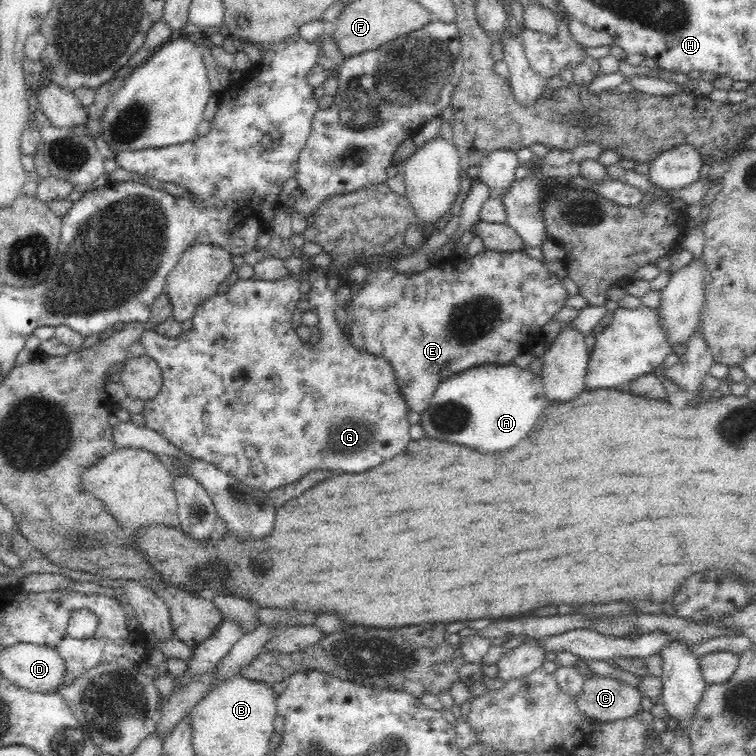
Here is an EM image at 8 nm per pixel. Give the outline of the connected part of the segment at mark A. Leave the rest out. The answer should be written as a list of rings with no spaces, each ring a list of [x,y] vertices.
[[[486,364],[454,374],[438,384],[432,400],[420,414],[427,438],[462,444],[478,452],[496,452],[516,446],[534,426],[548,399],[542,377],[509,364]]]

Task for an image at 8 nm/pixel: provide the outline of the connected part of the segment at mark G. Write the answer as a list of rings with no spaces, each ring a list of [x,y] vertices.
[[[314,268],[310,272],[310,294],[309,304],[311,311],[317,314],[319,324],[317,329],[321,334],[318,344],[310,345],[309,342],[301,342],[297,330],[292,328],[292,316],[297,310],[298,302],[301,300],[300,281],[292,278],[289,274],[278,280],[260,280],[251,278],[247,280],[238,279],[229,283],[228,290],[223,294],[216,293],[216,296],[204,300],[192,318],[192,330],[182,332],[180,336],[166,337],[157,334],[153,330],[146,330],[141,337],[141,343],[145,349],[145,356],[152,358],[158,364],[162,372],[163,384],[160,390],[151,399],[143,402],[142,414],[144,415],[145,426],[158,432],[162,437],[168,439],[176,448],[189,454],[193,458],[204,460],[218,467],[223,473],[232,475],[240,482],[248,486],[269,493],[271,490],[286,486],[287,484],[300,480],[307,472],[319,470],[344,470],[344,472],[364,472],[368,468],[374,468],[382,464],[384,460],[400,454],[408,442],[412,440],[409,434],[408,413],[410,412],[407,402],[400,394],[397,387],[392,367],[386,359],[374,357],[368,353],[360,352],[352,346],[349,334],[341,330],[336,323],[336,309],[341,304],[337,302],[335,292],[332,292],[326,285],[329,273],[324,269]]]

